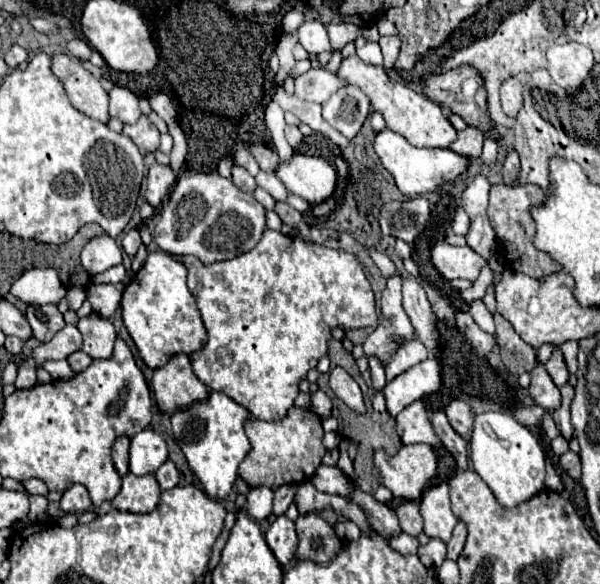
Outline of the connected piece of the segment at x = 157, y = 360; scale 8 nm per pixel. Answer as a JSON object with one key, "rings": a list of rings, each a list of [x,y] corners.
{"rings":[[[164,251],[148,253],[142,269],[122,295],[122,319],[140,357],[150,369],[164,367],[174,355],[192,355],[206,345],[206,327],[192,293],[186,287],[186,267]]]}

